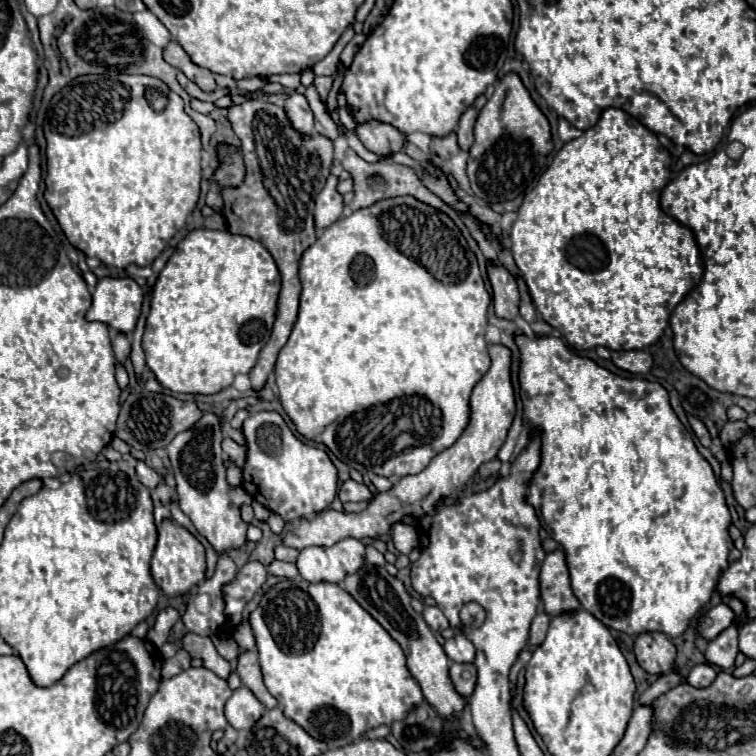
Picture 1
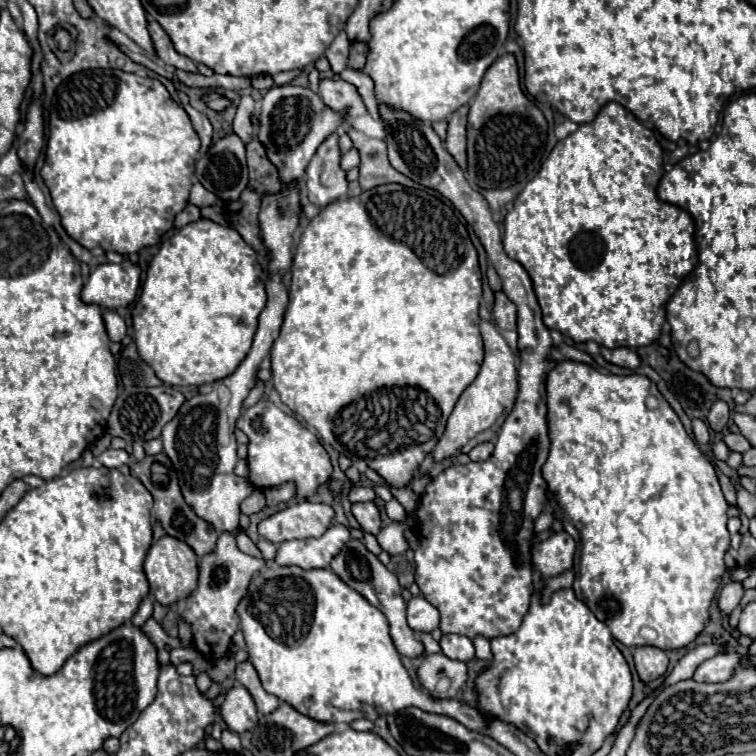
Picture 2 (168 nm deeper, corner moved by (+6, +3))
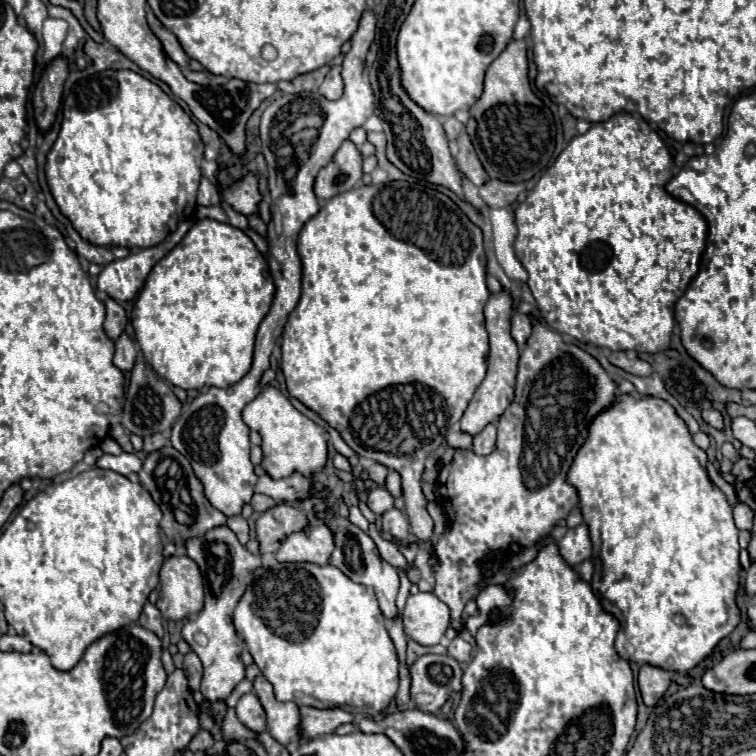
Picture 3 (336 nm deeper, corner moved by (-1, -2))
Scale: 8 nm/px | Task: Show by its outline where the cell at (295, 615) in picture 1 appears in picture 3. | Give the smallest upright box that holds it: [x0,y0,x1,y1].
[234,564,398,717]

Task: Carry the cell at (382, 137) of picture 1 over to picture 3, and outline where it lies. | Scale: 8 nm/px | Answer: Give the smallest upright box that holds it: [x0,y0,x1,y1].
[318,66,344,100]

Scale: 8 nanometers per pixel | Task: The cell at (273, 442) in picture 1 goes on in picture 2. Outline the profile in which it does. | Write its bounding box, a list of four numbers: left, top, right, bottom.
[237,401,333,499]

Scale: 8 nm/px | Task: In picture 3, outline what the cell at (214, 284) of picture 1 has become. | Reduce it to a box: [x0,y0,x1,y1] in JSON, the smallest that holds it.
[132,218,274,390]

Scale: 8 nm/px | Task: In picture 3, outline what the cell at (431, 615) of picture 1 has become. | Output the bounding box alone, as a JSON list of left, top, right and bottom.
[402,592,450,646]

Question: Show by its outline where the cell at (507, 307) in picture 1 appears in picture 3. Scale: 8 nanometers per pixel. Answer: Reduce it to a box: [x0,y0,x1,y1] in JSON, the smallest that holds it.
[512,312,532,348]

